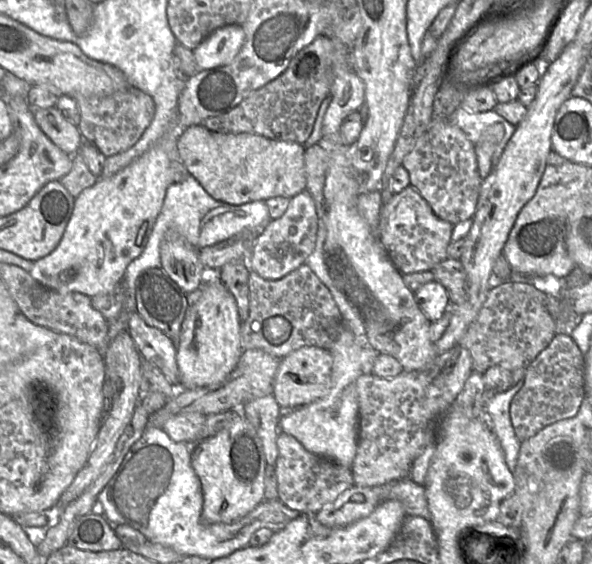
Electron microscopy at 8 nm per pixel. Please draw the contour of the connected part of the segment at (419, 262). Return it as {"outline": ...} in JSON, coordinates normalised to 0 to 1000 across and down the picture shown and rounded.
{"outline":[[[691,328],[647,367],[650,406],[640,426],[677,486],[728,480],[755,459],[765,399],[738,385],[715,349]]]}

